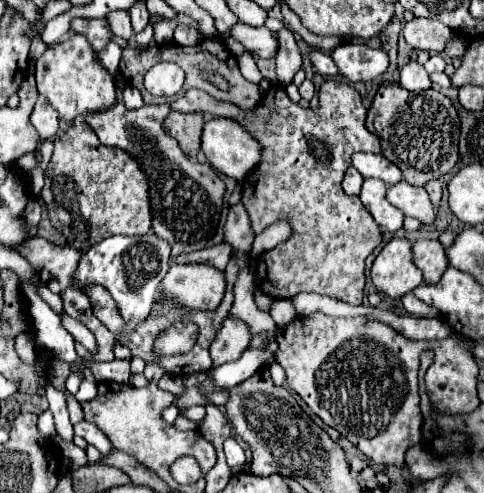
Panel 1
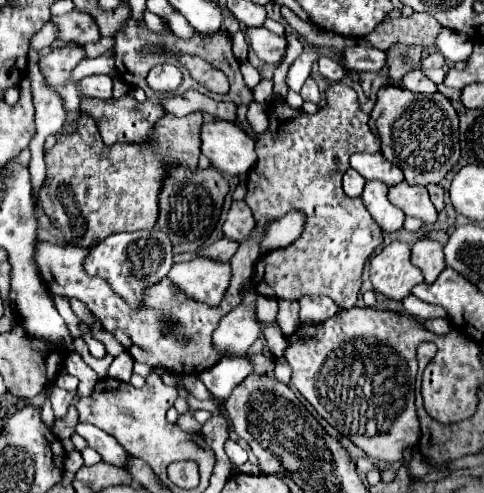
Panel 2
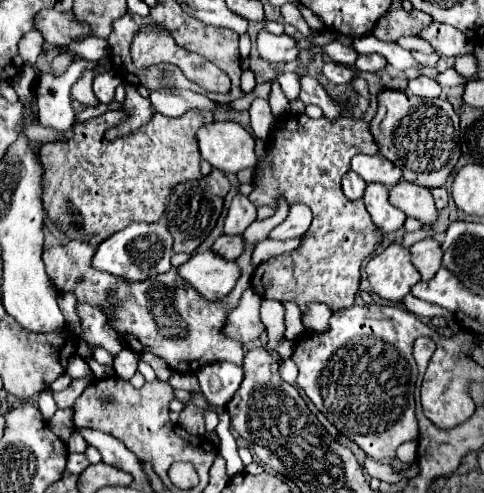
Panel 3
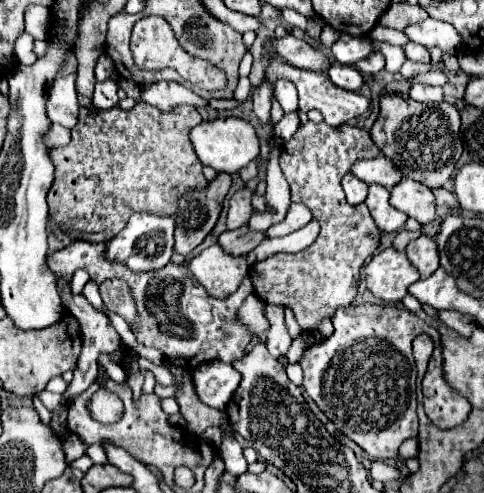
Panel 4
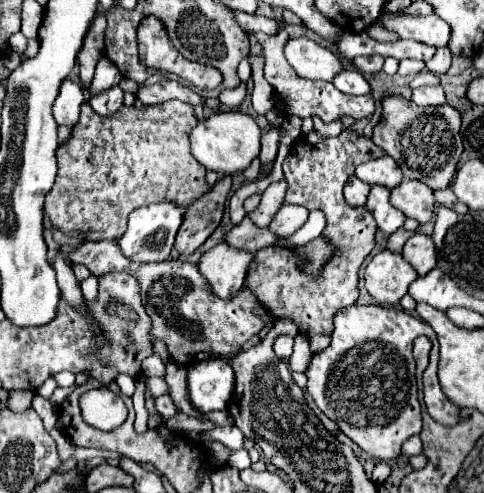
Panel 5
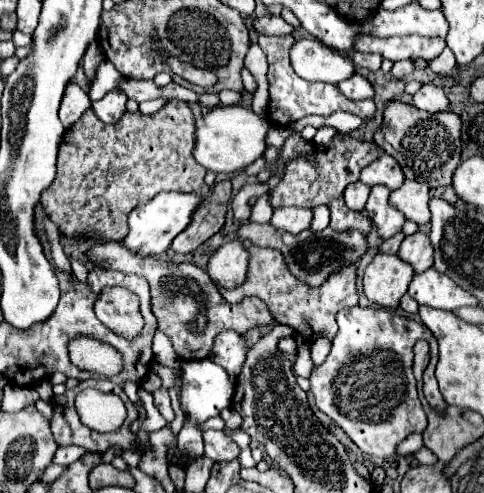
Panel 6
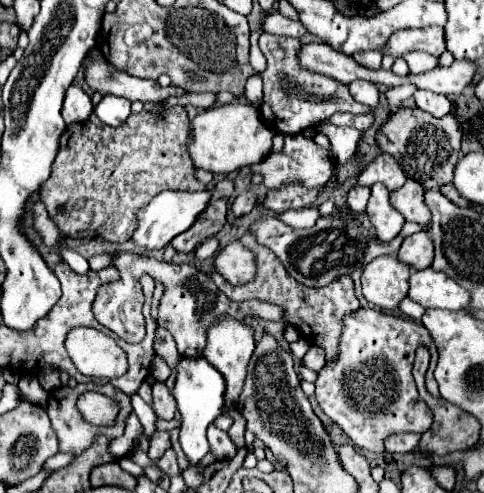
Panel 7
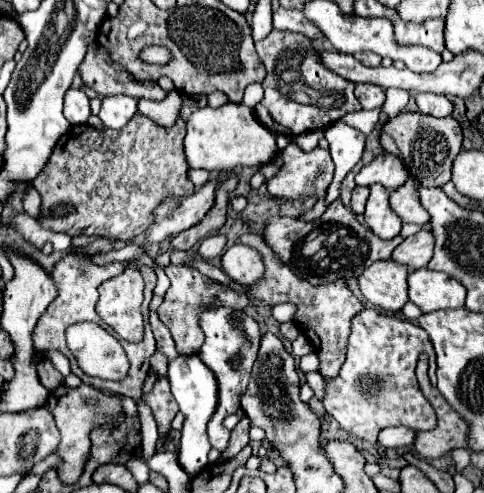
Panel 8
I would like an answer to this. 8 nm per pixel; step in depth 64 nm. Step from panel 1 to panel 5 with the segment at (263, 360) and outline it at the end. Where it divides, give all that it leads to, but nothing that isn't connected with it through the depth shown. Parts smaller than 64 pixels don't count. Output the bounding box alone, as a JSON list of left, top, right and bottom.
[188,360,234,416]

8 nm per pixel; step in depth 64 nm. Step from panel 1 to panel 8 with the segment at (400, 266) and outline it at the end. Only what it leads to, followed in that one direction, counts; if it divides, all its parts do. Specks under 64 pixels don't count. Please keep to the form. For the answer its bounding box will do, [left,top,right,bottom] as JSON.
[358,260,410,312]

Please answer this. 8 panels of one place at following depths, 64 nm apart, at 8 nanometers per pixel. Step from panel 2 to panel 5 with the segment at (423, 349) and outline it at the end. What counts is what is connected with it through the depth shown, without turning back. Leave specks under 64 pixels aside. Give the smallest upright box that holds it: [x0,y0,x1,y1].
[414,336,430,380]

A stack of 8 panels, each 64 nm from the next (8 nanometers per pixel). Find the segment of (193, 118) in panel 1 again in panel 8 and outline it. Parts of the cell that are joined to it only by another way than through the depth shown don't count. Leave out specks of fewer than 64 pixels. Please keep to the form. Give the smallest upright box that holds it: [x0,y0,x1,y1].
[32,114,194,242]

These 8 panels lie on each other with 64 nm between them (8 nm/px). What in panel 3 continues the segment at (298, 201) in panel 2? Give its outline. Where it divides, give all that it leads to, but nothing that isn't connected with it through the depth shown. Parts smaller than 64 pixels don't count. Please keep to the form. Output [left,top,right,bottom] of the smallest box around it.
[248,114,382,314]

